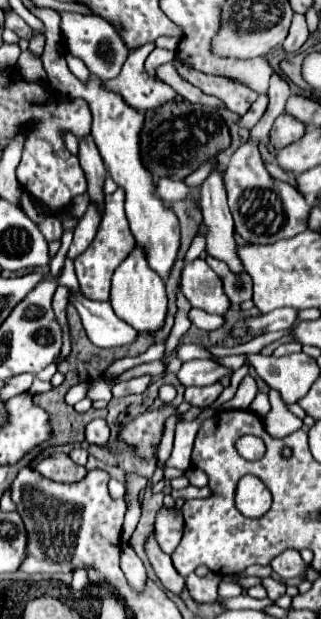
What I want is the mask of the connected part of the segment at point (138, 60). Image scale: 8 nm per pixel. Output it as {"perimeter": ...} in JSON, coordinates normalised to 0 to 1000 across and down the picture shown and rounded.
{"perimeter":[[[452,69],[414,79],[402,86],[402,95],[389,99],[377,121],[364,128],[321,131],[327,144],[377,153],[402,173],[439,183],[464,176],[489,176],[551,153],[533,137],[483,128],[452,115],[452,95],[477,79],[483,69]]]}

